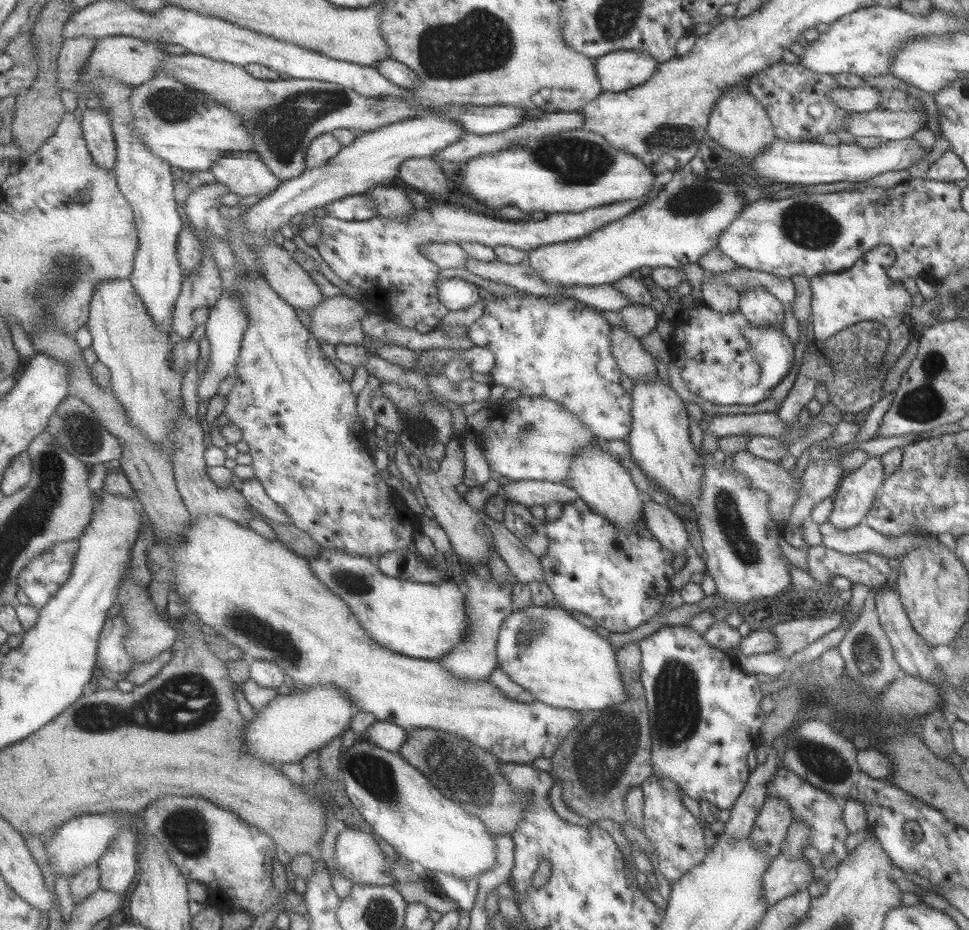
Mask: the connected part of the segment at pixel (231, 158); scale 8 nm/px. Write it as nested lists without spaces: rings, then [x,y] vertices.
[[[233,151],[219,158],[211,170],[216,180],[241,197],[252,194],[266,197],[282,181],[255,151]]]

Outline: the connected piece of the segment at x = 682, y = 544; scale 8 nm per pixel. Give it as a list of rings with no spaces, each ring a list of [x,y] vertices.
[[[651,499],[643,500],[643,517],[648,531],[673,555],[683,555],[691,550],[687,533],[677,514],[663,504]]]

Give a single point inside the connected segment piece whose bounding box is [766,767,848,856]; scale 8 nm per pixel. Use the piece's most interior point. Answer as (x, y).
(820, 812)

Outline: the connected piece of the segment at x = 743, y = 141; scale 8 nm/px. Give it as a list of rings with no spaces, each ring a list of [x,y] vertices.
[[[733,85],[730,90],[723,92],[715,101],[713,109],[708,114],[708,124],[705,136],[717,142],[723,148],[738,154],[743,160],[757,157],[774,139],[774,132],[767,111],[750,93],[747,86]]]

